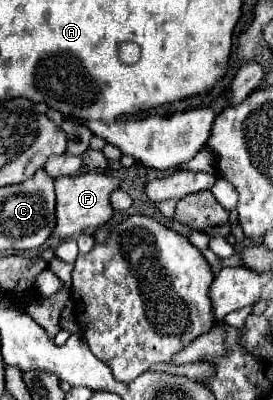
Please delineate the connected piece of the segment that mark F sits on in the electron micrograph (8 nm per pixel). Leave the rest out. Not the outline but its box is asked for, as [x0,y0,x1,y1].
[53,173,119,241]

